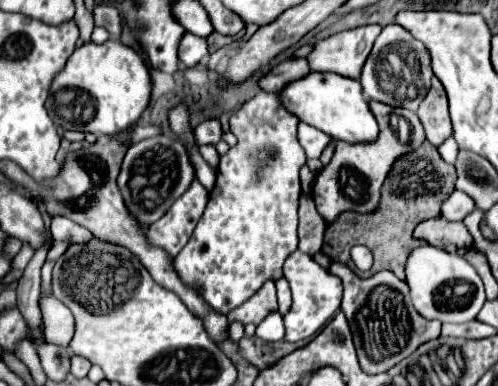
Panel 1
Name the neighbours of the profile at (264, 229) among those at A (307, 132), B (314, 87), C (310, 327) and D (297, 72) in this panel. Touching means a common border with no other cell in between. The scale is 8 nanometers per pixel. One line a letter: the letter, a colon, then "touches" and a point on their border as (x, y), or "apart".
A: touches (299, 141)
B: touches (286, 107)
C: touches (285, 260)
D: touches (270, 90)

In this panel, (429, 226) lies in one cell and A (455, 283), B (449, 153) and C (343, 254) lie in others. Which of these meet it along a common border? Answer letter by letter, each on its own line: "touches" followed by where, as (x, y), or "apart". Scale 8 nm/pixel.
A: touches (442, 249)
B: apart
C: touches (417, 226)

